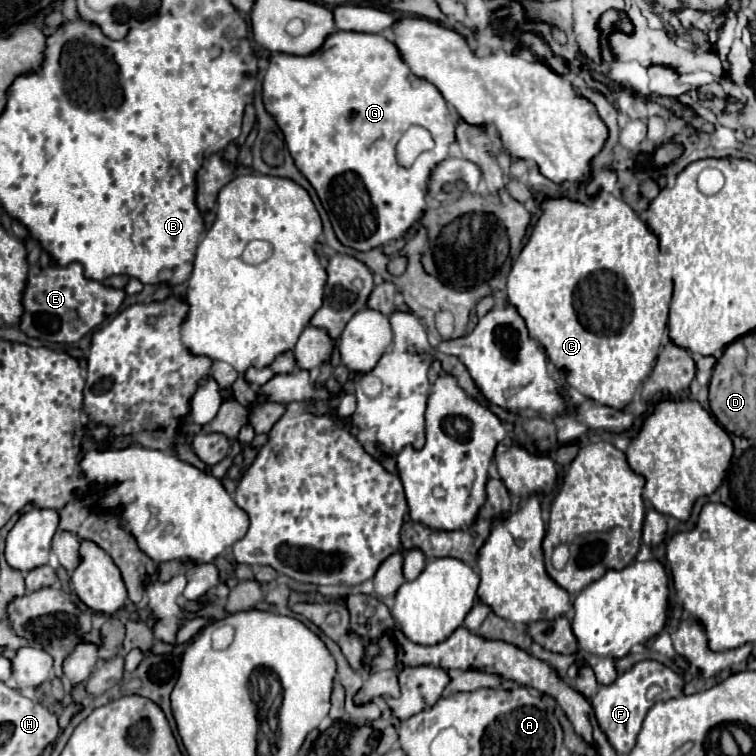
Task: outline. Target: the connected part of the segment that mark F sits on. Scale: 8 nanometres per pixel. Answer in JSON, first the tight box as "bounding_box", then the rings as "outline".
{"bounding_box":[589,661,683,755],"outline":[[[641,661],[633,665],[629,671],[619,675],[611,685],[601,685],[597,695],[589,699],[599,727],[607,735],[609,743],[619,755],[627,755],[637,741],[637,733],[641,729],[641,723],[647,715],[647,711],[657,703],[657,701],[667,701],[683,695],[683,679],[669,667],[657,663],[657,661]]]}

